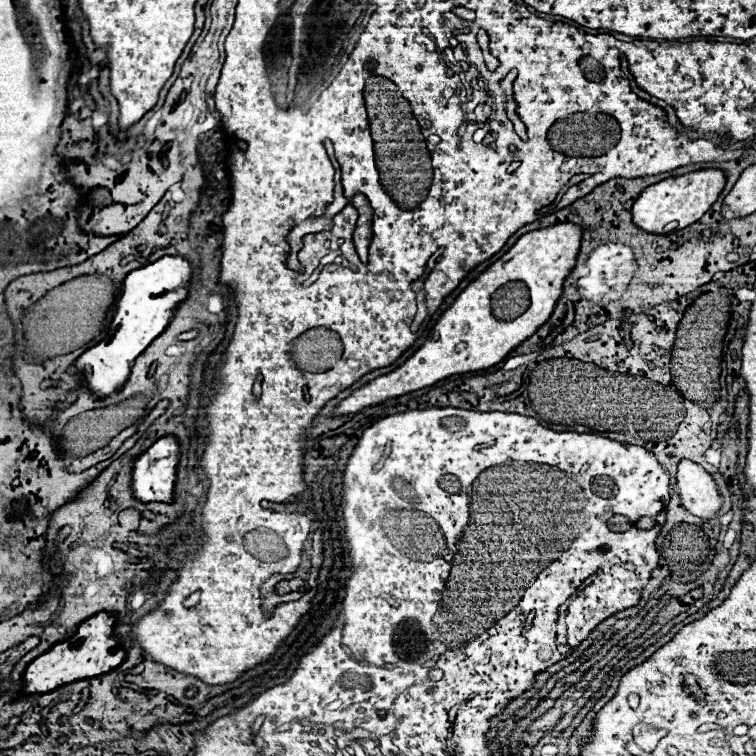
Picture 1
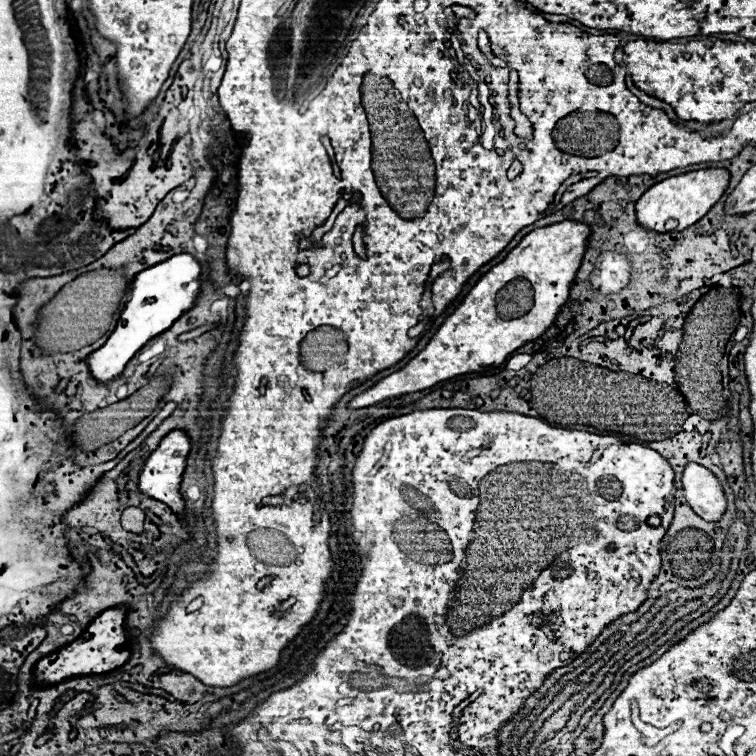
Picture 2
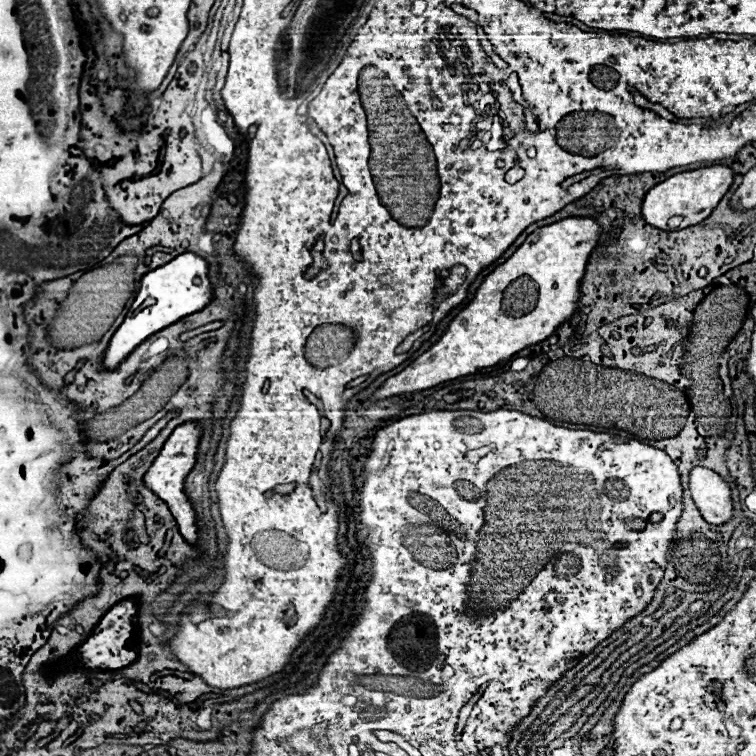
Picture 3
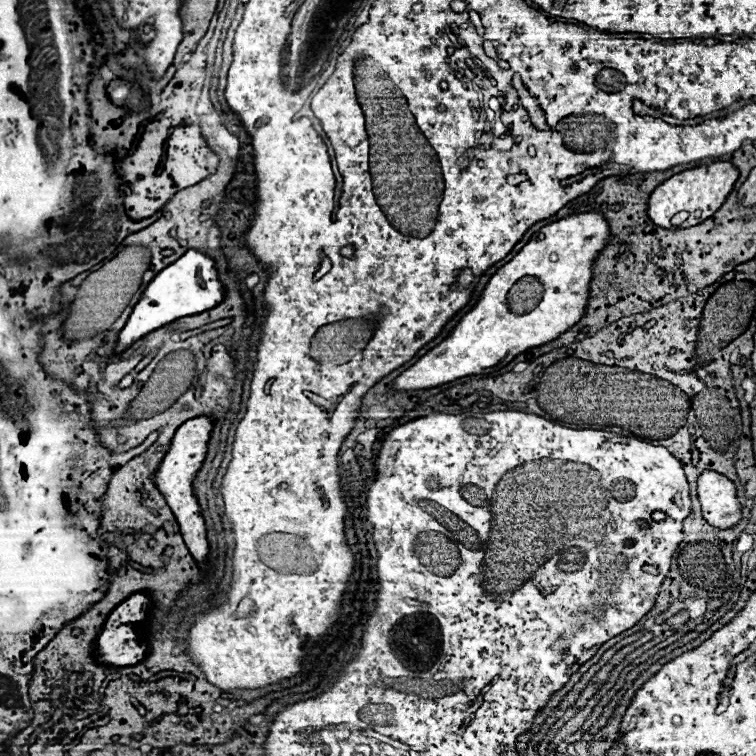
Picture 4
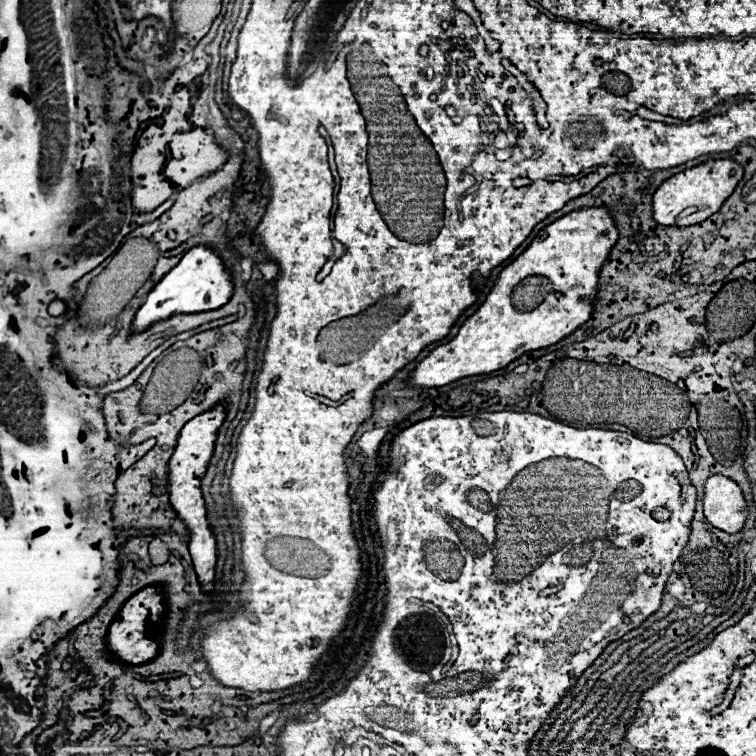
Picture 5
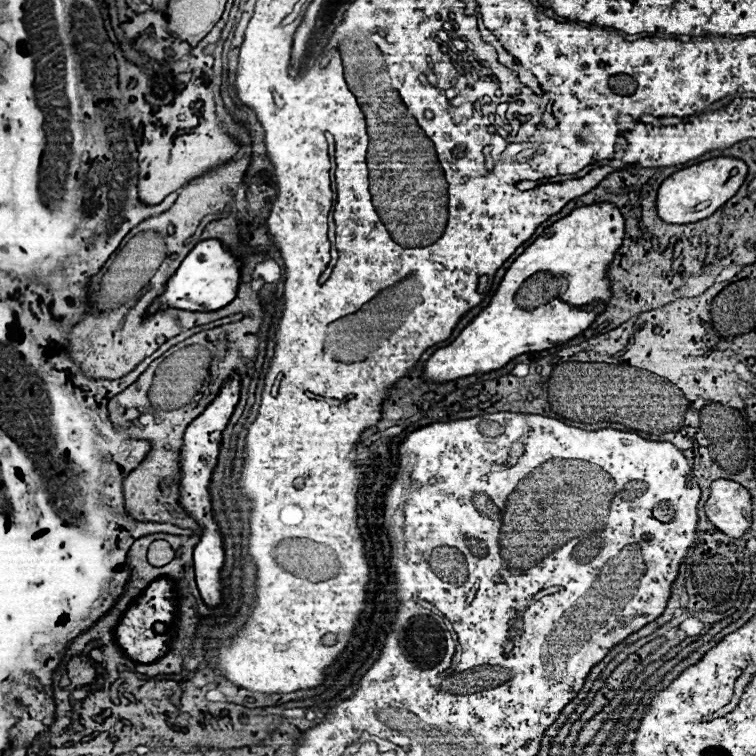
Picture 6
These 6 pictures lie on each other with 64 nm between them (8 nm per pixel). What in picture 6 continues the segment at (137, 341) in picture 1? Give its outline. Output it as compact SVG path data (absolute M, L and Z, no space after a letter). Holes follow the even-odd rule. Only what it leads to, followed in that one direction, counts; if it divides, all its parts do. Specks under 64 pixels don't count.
M216 238L202 240L188 252L184 262L176 270L176 274L166 284L166 290L150 306L148 314L164 310L166 306L184 308L184 310L192 310L192 312L212 312L212 310L224 308L238 294L240 268L242 268L242 260L236 254L232 254L220 240L216 240Z

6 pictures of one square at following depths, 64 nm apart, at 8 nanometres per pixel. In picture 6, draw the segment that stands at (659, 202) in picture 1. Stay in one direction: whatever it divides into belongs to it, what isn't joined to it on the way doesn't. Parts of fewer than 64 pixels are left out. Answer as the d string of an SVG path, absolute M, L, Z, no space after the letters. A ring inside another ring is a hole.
M718 156L718 158L710 158L704 160L700 164L694 164L690 168L678 170L674 174L670 174L658 190L658 216L668 222L668 224L690 224L690 222L698 222L704 220L708 216L712 216L722 204L726 204L736 192L738 188L744 184L748 174L748 166L738 160L738 158L730 158L730 156ZM702 202L710 202L708 208L704 210L694 210L698 204Z

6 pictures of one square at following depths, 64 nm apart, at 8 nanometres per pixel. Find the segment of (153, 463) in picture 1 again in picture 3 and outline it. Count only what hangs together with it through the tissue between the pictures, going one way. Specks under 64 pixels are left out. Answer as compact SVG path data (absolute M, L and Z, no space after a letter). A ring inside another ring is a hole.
M186 422L186 424L180 424L172 436L166 440L164 448L160 450L156 462L152 464L152 468L148 470L148 474L144 476L144 484L148 488L152 488L152 492L156 492L156 496L160 496L170 512L174 514L178 526L180 526L180 534L184 536L184 540L190 544L190 546L198 546L198 526L196 526L196 514L194 514L194 508L186 496L186 476L190 474L190 470L194 468L196 464L196 454L198 454L198 444L200 444L200 438L202 438L202 428L198 422Z

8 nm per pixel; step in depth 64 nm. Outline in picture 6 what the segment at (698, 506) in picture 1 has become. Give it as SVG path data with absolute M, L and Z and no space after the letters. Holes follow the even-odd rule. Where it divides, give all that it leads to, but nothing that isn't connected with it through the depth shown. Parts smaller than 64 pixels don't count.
M732 480L712 482L704 510L708 520L730 538L742 538L752 526L750 492Z

